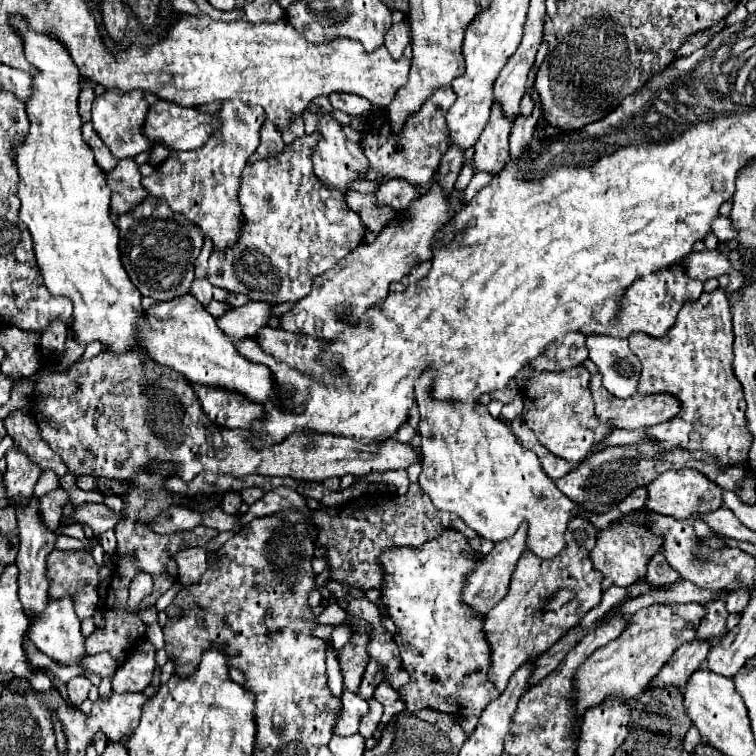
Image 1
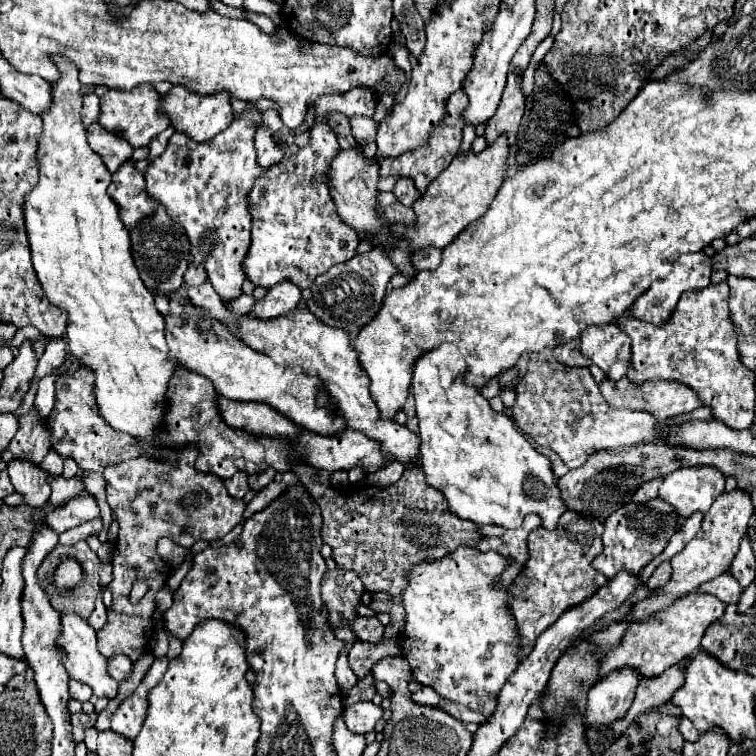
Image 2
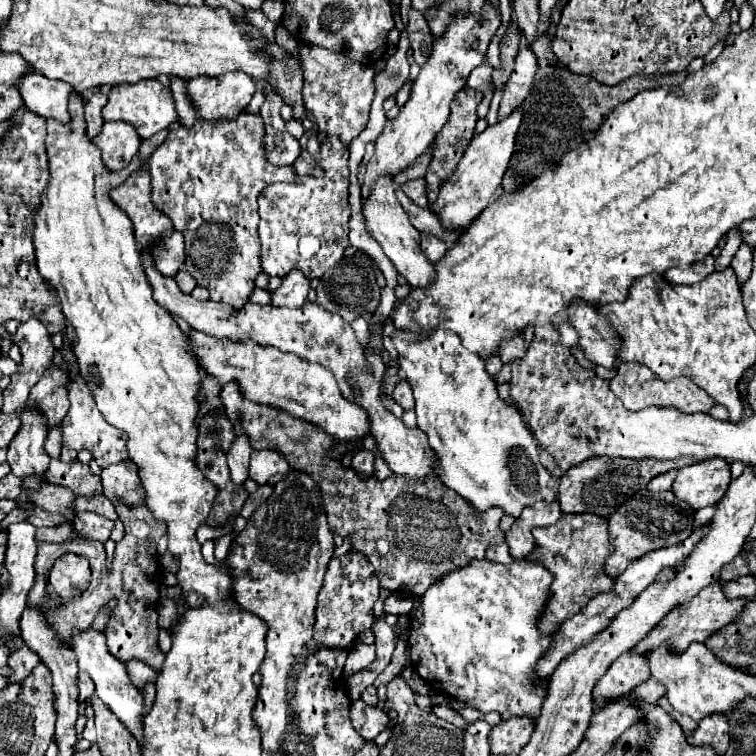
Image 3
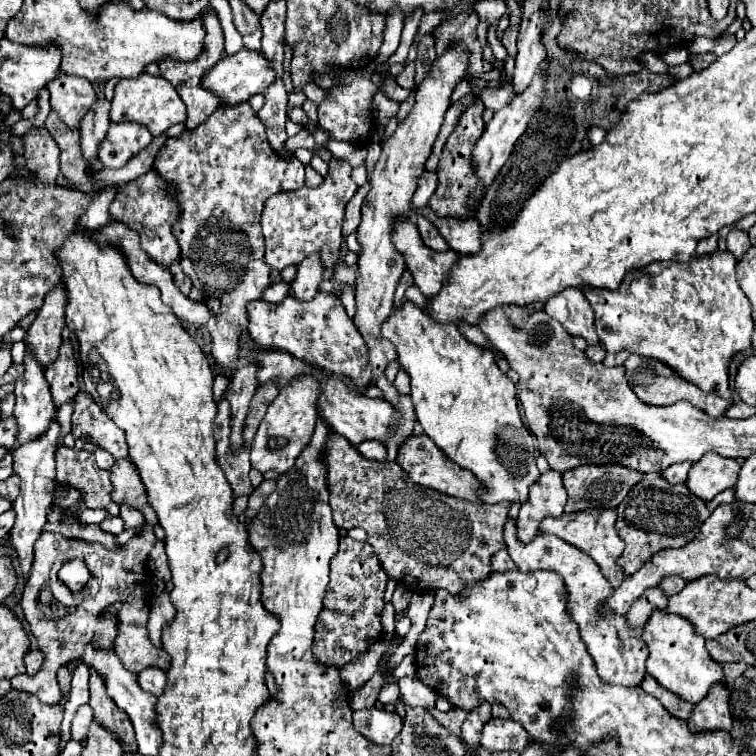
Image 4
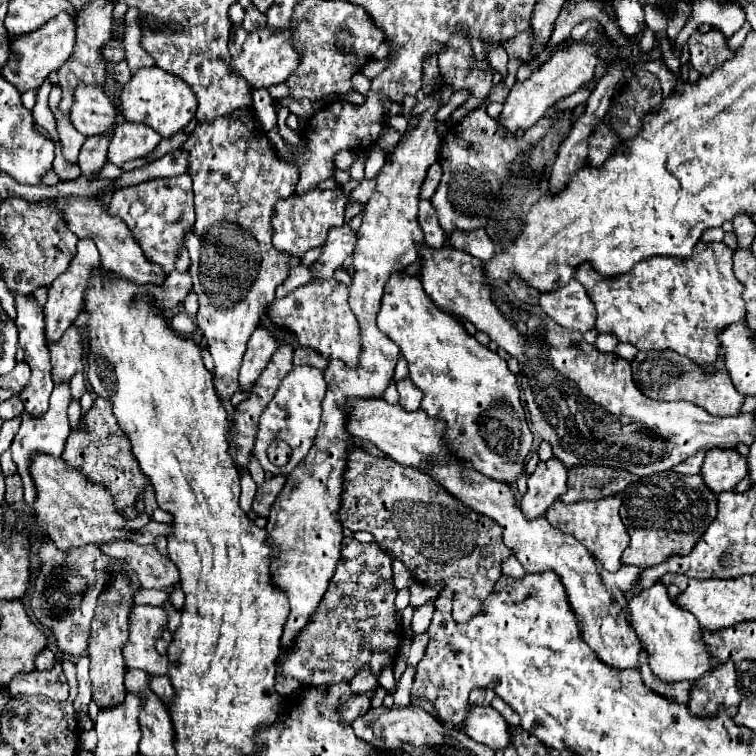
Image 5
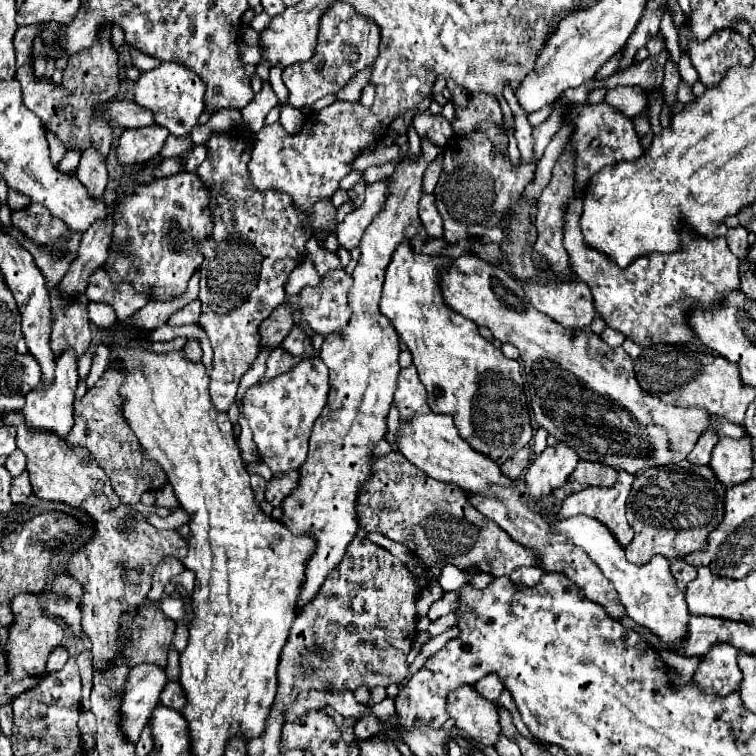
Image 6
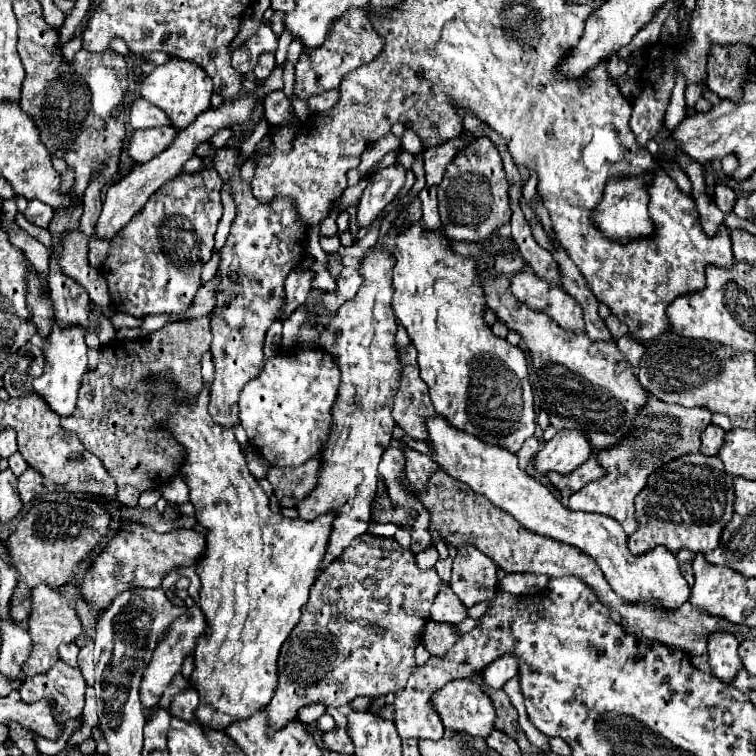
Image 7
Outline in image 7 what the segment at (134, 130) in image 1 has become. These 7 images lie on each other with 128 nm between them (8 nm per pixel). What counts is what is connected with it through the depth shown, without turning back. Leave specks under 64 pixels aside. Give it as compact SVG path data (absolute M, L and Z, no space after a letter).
M170 58L166 64L158 66L152 74L148 74L144 78L142 88L140 88L142 98L146 98L154 106L162 108L168 114L168 118L172 120L172 124L176 126L176 130L186 128L188 124L192 124L192 120L196 120L196 116L200 112L210 108L212 92L214 92L212 78L198 64L182 60L182 58Z

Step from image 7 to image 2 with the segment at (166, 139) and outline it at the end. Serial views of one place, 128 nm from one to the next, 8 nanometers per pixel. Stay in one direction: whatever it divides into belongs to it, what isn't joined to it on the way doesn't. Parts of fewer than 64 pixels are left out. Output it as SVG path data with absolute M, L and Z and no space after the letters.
M98 122L88 128L88 144L102 158L102 162L110 172L116 172L126 160L130 160L134 152L132 144L128 144L124 136L106 130Z

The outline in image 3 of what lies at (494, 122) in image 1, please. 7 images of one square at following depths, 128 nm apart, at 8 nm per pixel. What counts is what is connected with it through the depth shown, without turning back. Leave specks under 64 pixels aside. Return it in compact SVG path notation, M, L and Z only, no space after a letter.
M520 32L520 50L516 56L516 66L514 66L514 72L506 84L506 90L504 90L504 96L500 102L500 112L498 112L500 120L506 118L514 108L518 108L524 102L524 98L528 96L528 92L532 88L536 70L538 70L538 58L530 50L526 36Z

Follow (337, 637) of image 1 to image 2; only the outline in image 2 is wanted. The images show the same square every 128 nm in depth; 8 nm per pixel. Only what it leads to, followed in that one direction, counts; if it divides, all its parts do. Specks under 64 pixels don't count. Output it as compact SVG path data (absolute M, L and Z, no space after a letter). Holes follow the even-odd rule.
M346 644L346 650L340 654L340 660L338 660L338 664L336 664L336 680L338 680L338 684L340 684L342 688L352 688L352 686L358 682L356 674L354 674L354 672L350 670L350 666L348 666L348 658L346 658L348 650L350 650L350 644ZM358 702L344 708L344 722L350 732L366 734L374 732L378 720L382 718L382 708L374 702Z

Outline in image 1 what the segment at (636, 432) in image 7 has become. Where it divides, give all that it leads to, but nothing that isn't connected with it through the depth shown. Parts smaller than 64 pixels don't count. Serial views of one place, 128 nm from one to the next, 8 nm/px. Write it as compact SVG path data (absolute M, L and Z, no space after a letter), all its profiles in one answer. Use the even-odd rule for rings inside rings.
M574 516L568 522L564 534L566 548L559 556L552 560L542 560L530 550L522 552L512 574L508 594L488 612L484 626L486 638L492 646L492 672L488 674L492 676L492 682L496 684L496 688L500 688L500 692L508 684L508 678L514 674L514 670L524 664L528 656L540 656L542 652L546 652L568 628L576 626L588 610L600 604L604 576L600 576L600 572L594 572L592 564L582 564L596 544L596 534L598 528L590 520ZM558 590L570 590L574 592L574 598L558 612L546 612L544 606Z

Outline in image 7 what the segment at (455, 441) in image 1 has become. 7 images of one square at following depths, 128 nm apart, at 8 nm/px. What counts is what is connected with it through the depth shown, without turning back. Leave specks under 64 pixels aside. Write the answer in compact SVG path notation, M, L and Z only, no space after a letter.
M406 210L390 224L398 228L394 250L394 296L392 310L400 324L406 328L412 344L418 350L420 378L430 388L430 398L436 412L464 432L472 432L488 444L498 444L510 452L520 450L526 438L534 436L536 412L532 400L532 386L528 380L528 362L522 348L508 344L506 338L496 336L484 322L484 288L480 282L480 266L474 258L458 256L450 240L440 230L424 230L418 222L404 226Z

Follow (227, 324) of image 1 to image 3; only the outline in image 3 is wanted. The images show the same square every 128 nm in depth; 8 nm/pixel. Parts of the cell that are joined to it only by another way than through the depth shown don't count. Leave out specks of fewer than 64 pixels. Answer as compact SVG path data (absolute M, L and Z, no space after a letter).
M292 270L288 276L284 276L282 286L272 292L272 304L300 308L308 300L308 292L310 292L310 278L306 278L300 270Z

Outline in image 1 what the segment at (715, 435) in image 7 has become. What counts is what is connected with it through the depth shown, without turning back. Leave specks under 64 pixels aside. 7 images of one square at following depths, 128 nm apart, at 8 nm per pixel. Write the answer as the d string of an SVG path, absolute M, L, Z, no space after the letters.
M638 488L638 490L634 490L632 494L628 494L628 496L618 504L618 508L620 508L622 514L628 514L628 512L634 512L634 510L642 510L646 500L648 500L648 498L646 498L646 488Z

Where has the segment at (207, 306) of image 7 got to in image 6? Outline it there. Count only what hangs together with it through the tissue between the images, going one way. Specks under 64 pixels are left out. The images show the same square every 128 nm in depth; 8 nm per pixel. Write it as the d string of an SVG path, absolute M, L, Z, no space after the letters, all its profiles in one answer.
M194 300L190 304L186 304L182 310L178 310L174 316L172 316L172 322L174 324L168 324L168 326L184 326L184 324L194 324L198 322L200 318L200 312L202 312L202 304L200 300Z

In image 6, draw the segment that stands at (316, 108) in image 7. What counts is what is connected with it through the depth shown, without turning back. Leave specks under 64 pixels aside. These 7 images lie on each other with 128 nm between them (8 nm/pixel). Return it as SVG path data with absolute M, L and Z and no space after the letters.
M368 66L364 72L358 72L356 76L352 76L352 80L340 90L336 92L336 100L348 100L348 102L358 102L362 96L364 86L368 84L368 72L372 66Z

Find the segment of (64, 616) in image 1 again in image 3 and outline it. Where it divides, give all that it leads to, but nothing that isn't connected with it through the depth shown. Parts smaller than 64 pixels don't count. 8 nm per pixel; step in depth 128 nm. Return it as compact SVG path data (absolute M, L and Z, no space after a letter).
M88 628L84 632L80 632L78 636L74 636L72 640L72 650L78 656L78 668L88 672L92 682L96 684L96 694L98 698L122 720L122 724L134 734L134 738L144 744L144 726L142 726L142 718L144 718L144 696L142 692L128 680L128 672L126 672L126 664L122 660L116 660L106 646L106 636L94 628Z

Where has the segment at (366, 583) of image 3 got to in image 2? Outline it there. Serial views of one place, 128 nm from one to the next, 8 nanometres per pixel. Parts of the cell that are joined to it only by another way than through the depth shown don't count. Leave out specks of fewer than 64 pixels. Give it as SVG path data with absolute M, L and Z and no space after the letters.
M334 568L324 574L322 602L328 608L328 624L332 628L350 628L350 622L358 618L356 606L360 606L366 592L360 576L352 570Z

